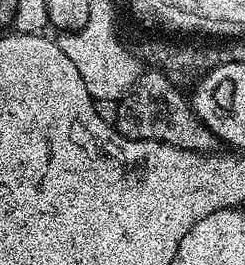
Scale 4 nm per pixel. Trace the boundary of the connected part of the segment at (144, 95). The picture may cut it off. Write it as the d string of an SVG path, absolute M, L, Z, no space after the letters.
M149 70L133 87L118 97L113 123L130 140L156 140L190 152L214 153L217 141L211 131L195 117L188 97L178 92L177 84L165 73Z

